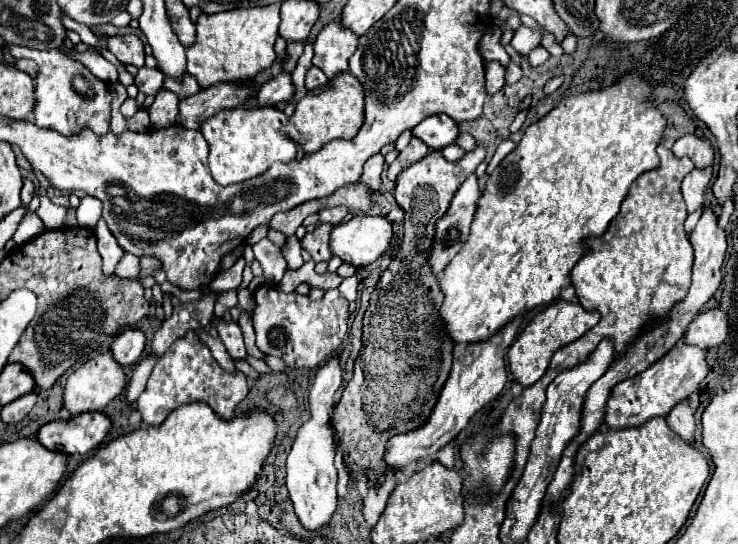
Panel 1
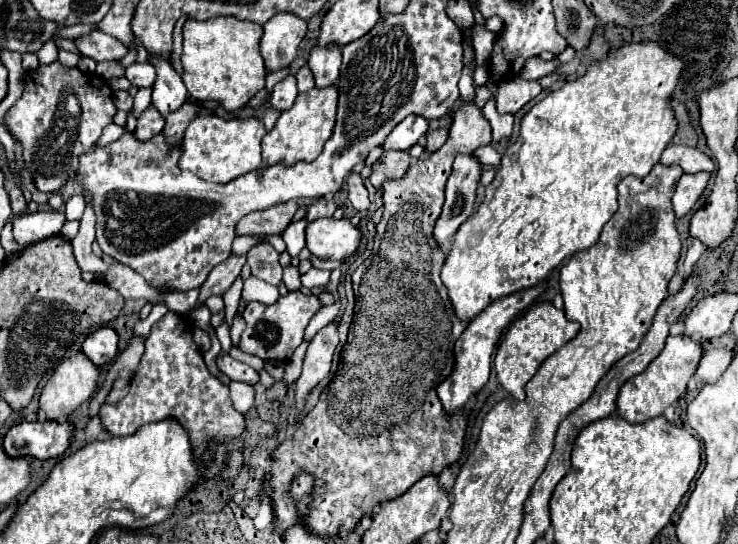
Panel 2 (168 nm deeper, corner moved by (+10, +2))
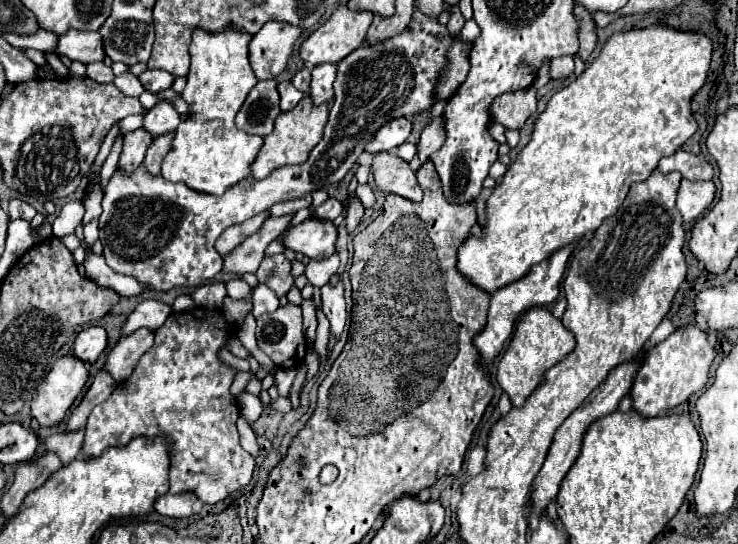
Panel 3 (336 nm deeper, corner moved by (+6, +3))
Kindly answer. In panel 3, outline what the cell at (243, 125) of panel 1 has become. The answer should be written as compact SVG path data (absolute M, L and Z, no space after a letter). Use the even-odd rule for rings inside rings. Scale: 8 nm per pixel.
M187 117L177 127L171 151L163 159L161 175L167 181L179 183L183 181L195 191L211 193L211 195L223 195L231 185L251 175L251 165L261 151L263 137L249 135L237 127L227 129L223 121L205 121Z

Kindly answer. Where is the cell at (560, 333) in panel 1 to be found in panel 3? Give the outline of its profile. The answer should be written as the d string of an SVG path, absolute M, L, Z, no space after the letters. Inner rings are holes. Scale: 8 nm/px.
M545 307L529 309L517 323L513 339L497 365L497 381L511 397L513 407L521 407L531 391L543 381L543 375L575 347L575 335Z

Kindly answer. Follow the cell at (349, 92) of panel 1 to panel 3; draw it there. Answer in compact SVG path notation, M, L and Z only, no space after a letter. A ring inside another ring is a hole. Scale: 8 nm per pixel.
M305 95L295 109L279 113L277 121L275 121L275 129L269 137L265 137L265 143L253 163L253 173L251 177L255 179L265 179L269 177L269 173L273 173L275 169L283 167L283 165L299 165L305 163L309 153L313 151L313 147L321 141L323 137L323 129L325 129L325 121L329 115L329 107L325 105L313 105L313 99L309 95Z

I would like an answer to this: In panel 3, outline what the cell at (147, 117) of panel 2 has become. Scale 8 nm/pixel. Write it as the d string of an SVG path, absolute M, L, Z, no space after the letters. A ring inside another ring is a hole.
M145 129L125 133L125 145L123 145L123 153L119 159L119 167L127 173L135 171L141 165L141 161L145 159L145 153L151 143L153 143L153 137L149 137Z

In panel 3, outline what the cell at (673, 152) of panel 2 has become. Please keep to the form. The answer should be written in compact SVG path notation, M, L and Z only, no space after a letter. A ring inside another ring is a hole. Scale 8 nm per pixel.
M679 149L677 153L673 153L669 157L663 157L659 161L657 169L661 173L679 171L685 179L691 179L691 181L709 181L713 177L711 163L707 163L701 155L693 155L683 149Z

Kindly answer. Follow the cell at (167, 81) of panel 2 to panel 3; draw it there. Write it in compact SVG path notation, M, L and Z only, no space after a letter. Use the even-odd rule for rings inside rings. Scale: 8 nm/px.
M159 101L155 107L151 107L145 115L143 129L147 129L153 137L159 137L163 133L175 131L181 123L179 113L171 101Z

